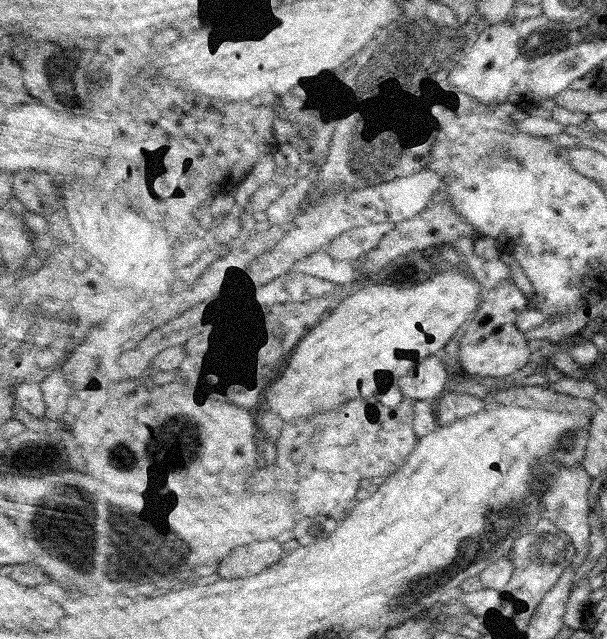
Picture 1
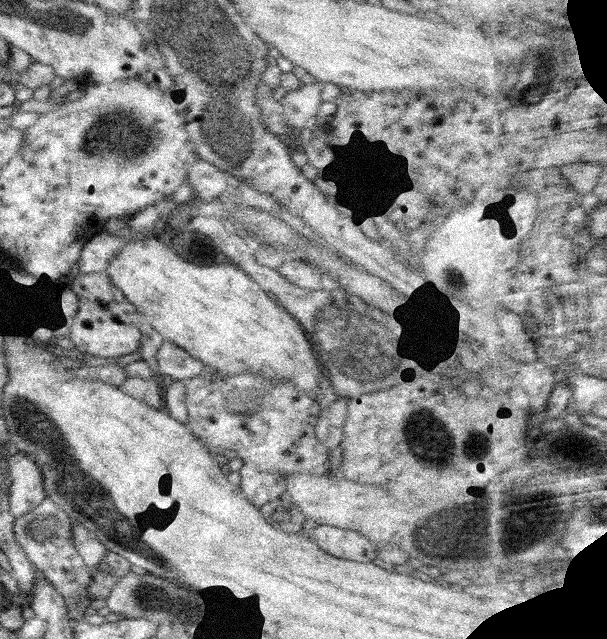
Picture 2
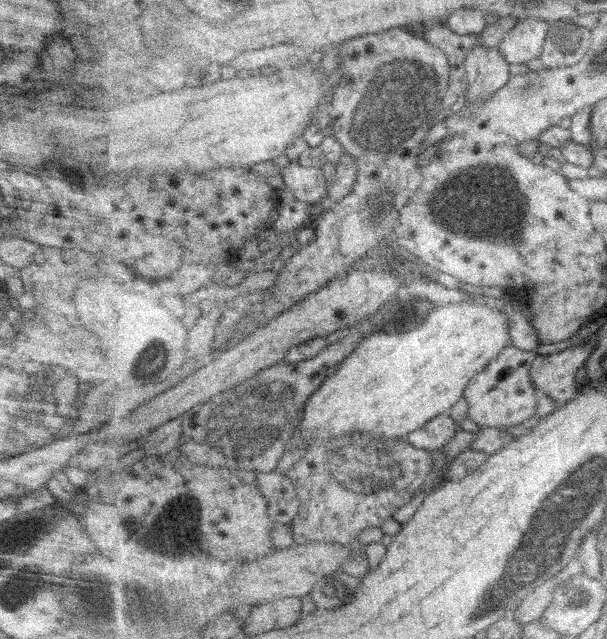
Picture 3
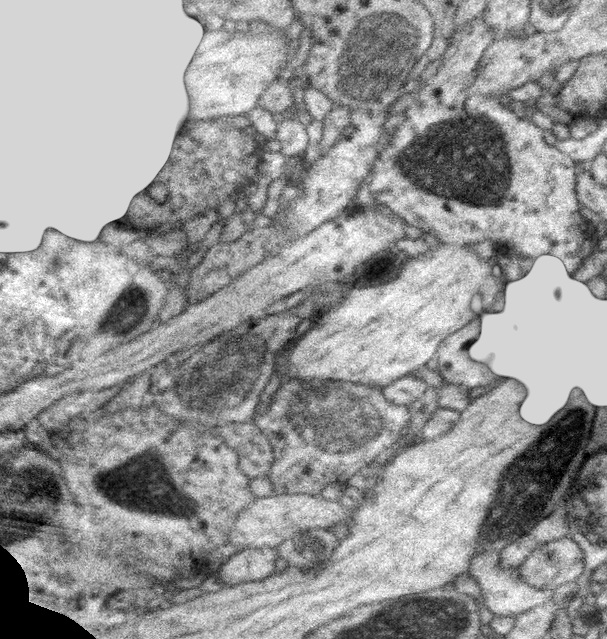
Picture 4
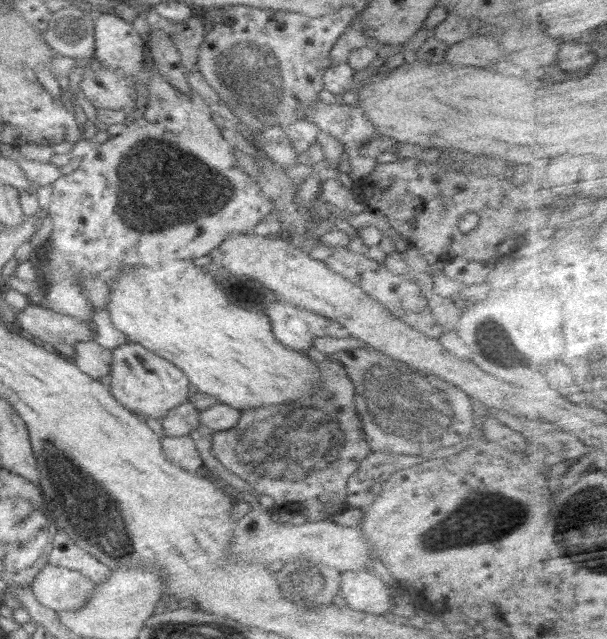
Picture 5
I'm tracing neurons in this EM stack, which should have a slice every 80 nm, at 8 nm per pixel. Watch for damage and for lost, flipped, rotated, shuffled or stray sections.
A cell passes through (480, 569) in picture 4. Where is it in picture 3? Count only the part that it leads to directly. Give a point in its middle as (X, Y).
(535, 638)

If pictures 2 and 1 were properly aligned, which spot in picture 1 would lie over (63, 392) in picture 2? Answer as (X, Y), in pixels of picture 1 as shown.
(536, 413)

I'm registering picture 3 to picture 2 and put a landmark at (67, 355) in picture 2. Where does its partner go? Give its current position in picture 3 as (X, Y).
(542, 422)

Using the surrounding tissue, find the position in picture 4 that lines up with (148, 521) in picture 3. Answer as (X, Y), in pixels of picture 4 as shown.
(120, 469)

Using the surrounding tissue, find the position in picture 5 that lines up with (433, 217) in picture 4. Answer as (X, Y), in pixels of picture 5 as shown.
(191, 244)

